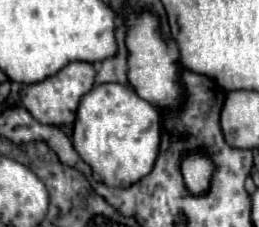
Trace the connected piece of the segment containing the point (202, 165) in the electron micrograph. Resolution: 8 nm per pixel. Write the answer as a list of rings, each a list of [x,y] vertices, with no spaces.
[[[194,150],[182,158],[182,178],[190,194],[206,194],[210,174],[214,174],[214,162],[206,158],[204,150]]]

